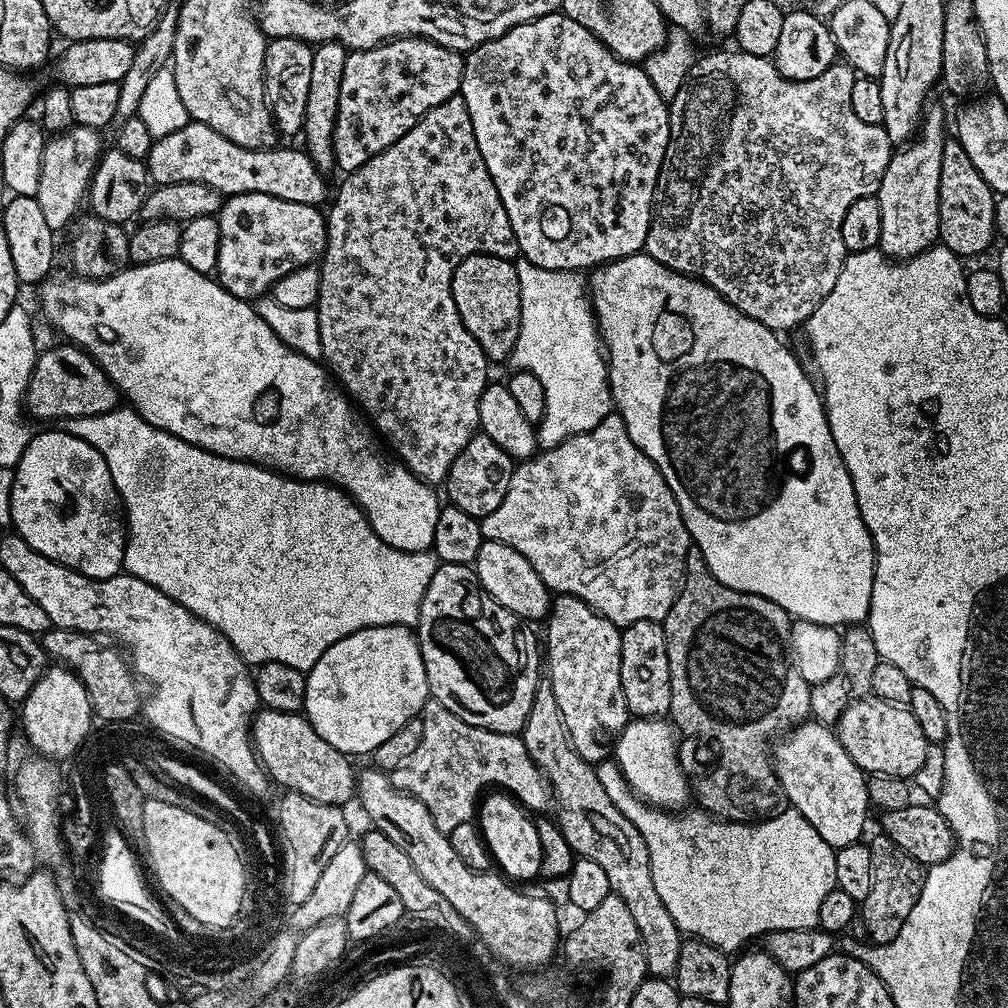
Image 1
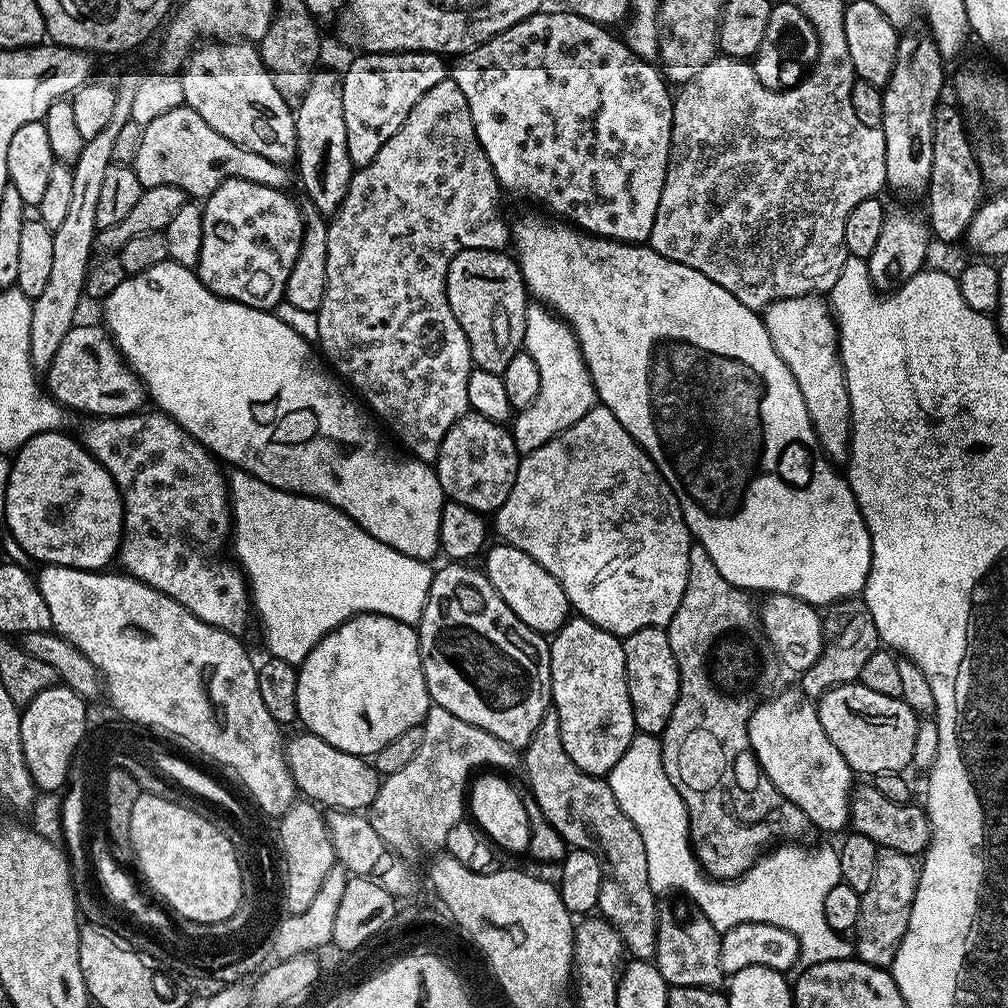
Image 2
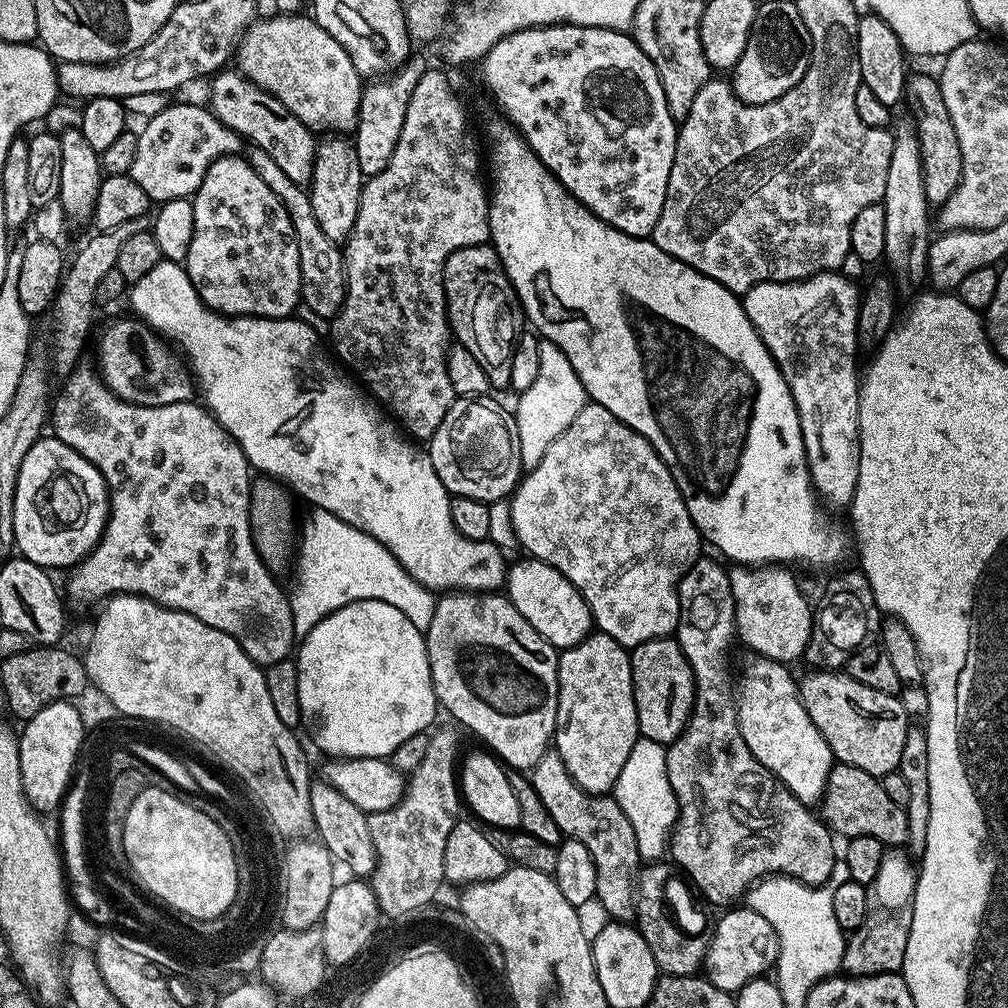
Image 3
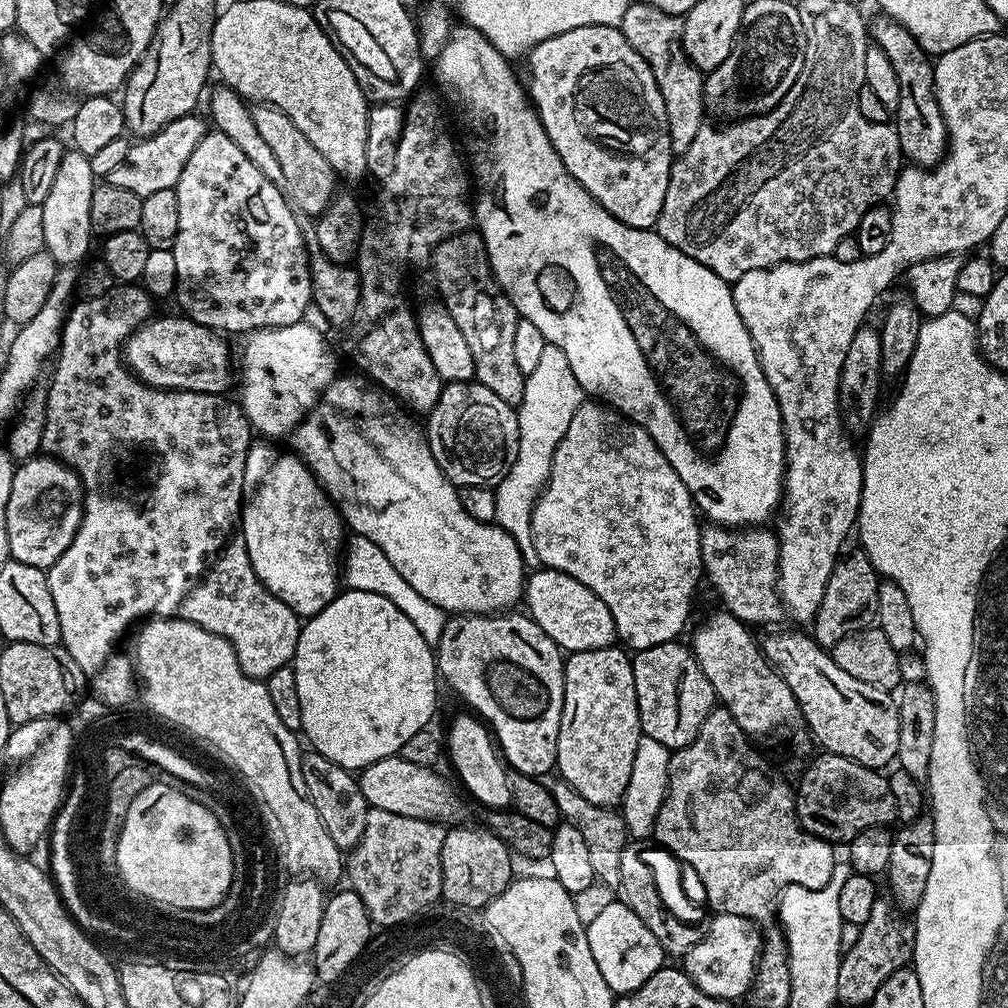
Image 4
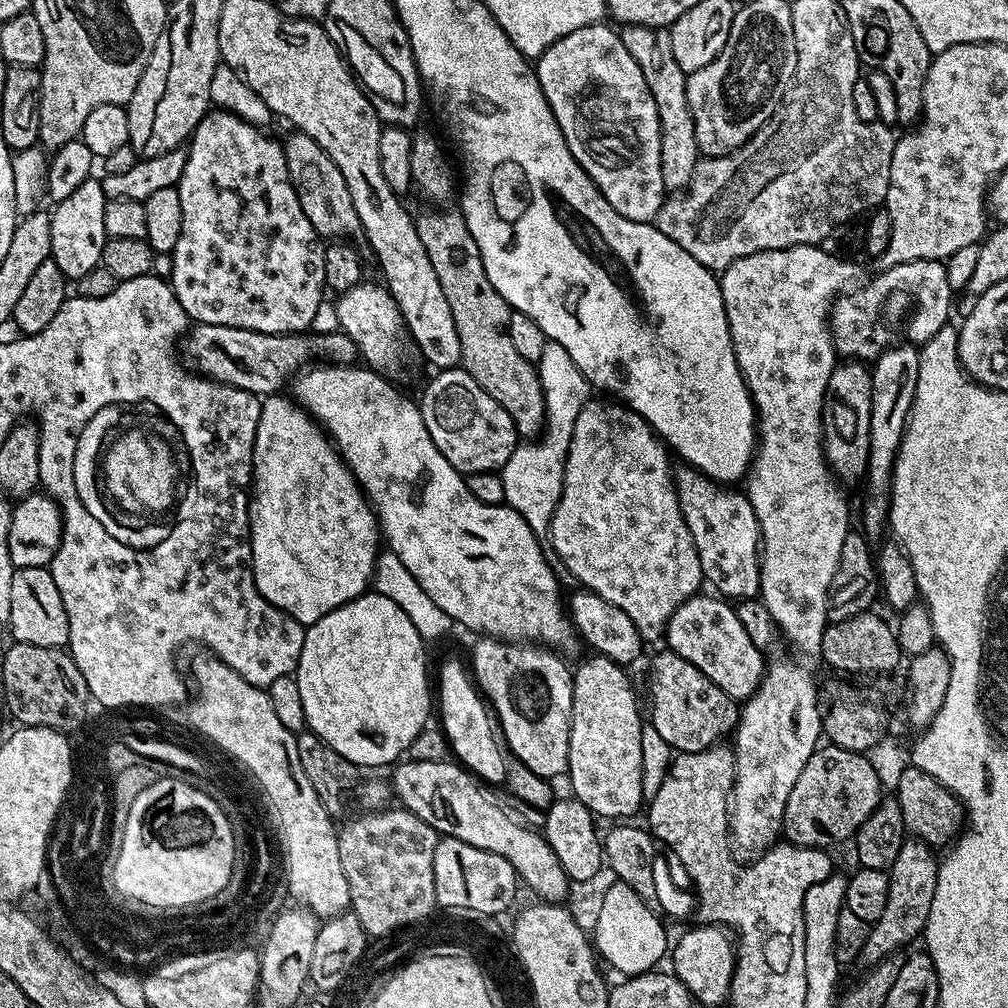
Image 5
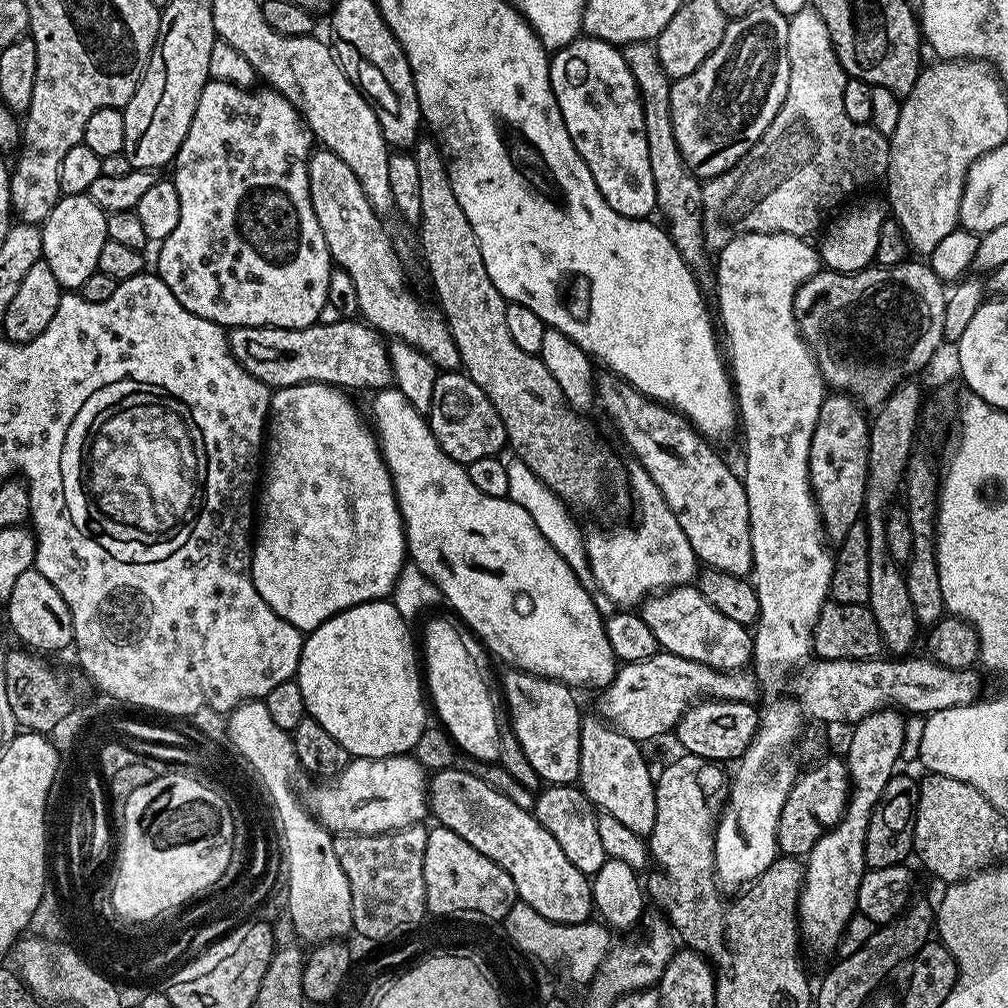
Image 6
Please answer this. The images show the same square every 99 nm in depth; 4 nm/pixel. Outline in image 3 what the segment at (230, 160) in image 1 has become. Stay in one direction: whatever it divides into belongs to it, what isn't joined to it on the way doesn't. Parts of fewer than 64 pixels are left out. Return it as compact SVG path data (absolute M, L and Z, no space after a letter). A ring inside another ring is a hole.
M172 102L158 114L147 117L145 124L148 125L138 132L137 150L130 175L134 182L138 182L138 186L142 186L142 190L146 190L152 202L187 200L195 196L198 186L202 186L202 178L206 178L206 170L210 170L214 161L223 156L237 155L241 151L241 137L229 130L207 107Z

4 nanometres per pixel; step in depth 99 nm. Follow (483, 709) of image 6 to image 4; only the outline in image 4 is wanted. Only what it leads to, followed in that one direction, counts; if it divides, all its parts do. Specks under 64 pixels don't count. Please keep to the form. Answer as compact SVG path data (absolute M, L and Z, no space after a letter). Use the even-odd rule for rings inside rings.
M475 715L460 716L446 728L446 756L452 759L452 768L460 775L464 788L488 810L504 810L511 805L509 787L506 786L508 768L498 751L498 745L483 720Z

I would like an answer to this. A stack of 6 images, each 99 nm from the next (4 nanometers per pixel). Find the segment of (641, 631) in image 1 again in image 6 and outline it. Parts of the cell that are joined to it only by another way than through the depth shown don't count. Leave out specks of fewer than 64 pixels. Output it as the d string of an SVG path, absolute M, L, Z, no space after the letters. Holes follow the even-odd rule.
M700 700L676 723L674 737L690 756L725 762L739 761L760 729L760 712L746 700Z

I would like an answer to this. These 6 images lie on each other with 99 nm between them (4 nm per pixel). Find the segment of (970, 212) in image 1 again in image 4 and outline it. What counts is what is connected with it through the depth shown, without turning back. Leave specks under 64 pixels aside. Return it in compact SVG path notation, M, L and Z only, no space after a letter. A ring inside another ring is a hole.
M876 14L873 20L871 17L870 40L886 53L886 58L890 58L894 65L894 74L898 74L900 97L894 113L894 127L903 159L909 165L931 170L944 159L948 150L948 131L936 97L933 61L908 30L894 18L883 14Z

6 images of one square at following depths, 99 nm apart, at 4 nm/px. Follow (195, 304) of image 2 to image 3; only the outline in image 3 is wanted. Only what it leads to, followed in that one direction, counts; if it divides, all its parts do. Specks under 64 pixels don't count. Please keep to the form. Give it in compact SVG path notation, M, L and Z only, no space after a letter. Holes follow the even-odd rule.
M165 259L161 260L158 266L154 266L154 270L150 270L150 274L146 274L146 278L142 278L137 284L131 285L126 300L132 303L133 310L137 312L133 313L143 323L147 324L153 332L163 337L165 341L171 342L179 349L194 377L195 383L198 385L199 391L200 388L204 391L205 401L203 400L203 403L208 411L215 416L220 425L228 432L228 435L238 442L238 446L242 446L249 465L257 473L260 471L260 474L265 477L287 486L294 492L296 490L295 495L297 497L300 495L302 499L309 500L312 506L332 512L338 518L342 518L342 522L346 522L351 528L357 528L373 536L378 543L386 546L386 550L390 550L390 554L394 554L394 558L404 567L406 574L410 574L410 578L414 578L424 587L432 589L433 593L447 594L453 590L461 592L496 592L505 587L509 570L509 565L504 564L505 553L489 539L475 540L458 534L458 530L454 526L454 518L450 514L453 497L446 490L446 486L442 486L427 451L415 439L405 435L399 423L355 379L352 379L353 381L347 380L346 377L339 376L336 373L337 365L335 363L332 365L328 361L328 356L324 353L323 346L320 345L323 344L322 337L306 321L299 318L272 320L269 316L224 316L222 313L208 308L202 302L202 298L196 293L188 278L187 271L181 265L174 263L173 260Z

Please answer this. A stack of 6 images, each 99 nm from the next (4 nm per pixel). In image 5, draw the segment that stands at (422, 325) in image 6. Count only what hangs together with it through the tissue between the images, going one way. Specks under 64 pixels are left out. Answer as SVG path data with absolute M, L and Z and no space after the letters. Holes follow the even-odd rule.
M299 130L291 133L293 136L283 141L282 147L288 177L296 190L296 197L316 233L322 238L352 238L348 236L361 235L358 214L354 210L354 202L350 198L350 190L346 186L346 178L342 178L342 170L334 166L334 162L305 132Z

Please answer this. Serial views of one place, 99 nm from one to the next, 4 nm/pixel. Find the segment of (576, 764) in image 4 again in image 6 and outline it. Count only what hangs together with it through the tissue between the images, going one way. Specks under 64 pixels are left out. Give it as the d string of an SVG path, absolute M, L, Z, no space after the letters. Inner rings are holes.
M585 715L580 721L580 779L578 787L585 792L588 801L600 812L610 814L610 818L618 818L634 834L647 838L654 830L654 818L656 817L656 782L652 775L649 761L644 761L644 752L639 743L626 734L622 734L616 728L604 723L595 715Z

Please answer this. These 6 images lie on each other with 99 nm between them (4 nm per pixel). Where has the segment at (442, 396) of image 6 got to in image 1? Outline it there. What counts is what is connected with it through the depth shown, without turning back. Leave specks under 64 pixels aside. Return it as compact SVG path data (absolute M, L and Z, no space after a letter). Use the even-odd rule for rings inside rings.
M477 434L466 442L466 446L458 458L454 458L454 466L450 466L446 489L447 503L453 504L458 510L466 510L466 514L483 518L498 510L502 498L506 498L506 490L510 490L510 478L514 461L511 456L496 445L488 436Z

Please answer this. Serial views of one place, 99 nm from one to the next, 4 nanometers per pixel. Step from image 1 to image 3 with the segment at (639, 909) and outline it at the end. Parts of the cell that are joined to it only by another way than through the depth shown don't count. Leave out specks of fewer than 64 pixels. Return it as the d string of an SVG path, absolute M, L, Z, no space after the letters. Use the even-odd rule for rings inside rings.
M549 750L536 765L530 770L530 779L534 790L542 800L546 810L549 811L550 817L557 824L557 828L569 840L582 842L586 850L590 850L590 858L594 858L594 870L598 876L596 883L595 897L599 899L608 911L609 917L613 921L628 922L633 919L636 910L636 886L635 879L638 875L638 869L642 861L638 854L638 842L634 838L634 826L630 826L630 818L618 806L618 802L611 795L592 796L584 792L570 778L562 758L554 750Z

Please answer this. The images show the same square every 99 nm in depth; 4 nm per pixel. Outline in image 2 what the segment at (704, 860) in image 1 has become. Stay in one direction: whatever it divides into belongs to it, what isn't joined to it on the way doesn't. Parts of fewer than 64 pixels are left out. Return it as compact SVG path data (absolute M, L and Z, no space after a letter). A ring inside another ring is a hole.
M637 734L630 742L626 754L618 758L618 766L614 766L614 770L608 772L606 779L618 806L622 806L626 818L630 818L638 834L642 834L642 846L646 846L646 874L650 878L653 892L657 894L681 892L686 899L693 900L700 907L699 915L709 920L716 927L716 931L721 934L742 922L762 922L789 930L798 938L799 963L803 967L817 965L822 961L846 960L853 955L853 943L846 942L847 939L841 933L832 930L827 925L825 916L826 896L834 886L842 882L838 851L835 847L804 849L803 843L784 842L776 846L780 848L773 847L771 851L761 856L753 868L749 872L743 872L738 879L713 880L696 861L696 853L692 850L692 840L688 837L686 802L682 802L682 794L674 790L674 782L666 778L660 742L655 735Z

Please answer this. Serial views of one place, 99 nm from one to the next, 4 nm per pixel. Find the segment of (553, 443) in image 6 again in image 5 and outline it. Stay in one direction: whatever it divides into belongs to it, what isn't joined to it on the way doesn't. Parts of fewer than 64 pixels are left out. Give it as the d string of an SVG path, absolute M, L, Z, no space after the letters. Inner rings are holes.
M459 210L453 212L424 212L421 216L415 217L418 238L422 238L422 246L426 246L426 258L430 258L430 263L434 266L434 274L438 274L438 282L442 285L442 290L446 294L446 302L450 302L450 310L454 314L454 326L458 326L458 342L462 346L460 364L465 372L469 372L510 414L510 418L516 427L516 435L520 438L536 438L541 435L546 423L544 414L544 395L542 394L542 382L537 365L533 361L522 358L518 350L514 350L514 342L510 342L508 333L508 313L510 311L508 303L494 290L490 278L486 278L486 270L482 266L482 254L478 250L478 242L474 242L474 234L470 234L470 226L466 226L464 213Z

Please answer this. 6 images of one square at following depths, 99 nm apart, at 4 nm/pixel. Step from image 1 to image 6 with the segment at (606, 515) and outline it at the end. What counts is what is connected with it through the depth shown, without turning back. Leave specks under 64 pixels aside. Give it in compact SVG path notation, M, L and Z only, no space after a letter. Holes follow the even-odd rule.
M633 463L628 468L628 486L632 490L635 511L640 511L636 525L633 528L616 526L613 532L589 531L584 541L588 565L598 586L606 590L617 606L639 605L653 594L691 585L698 575L698 561L686 533L682 531L682 526L678 526L674 510L666 506L662 490L654 486L654 478L646 474L640 463Z

